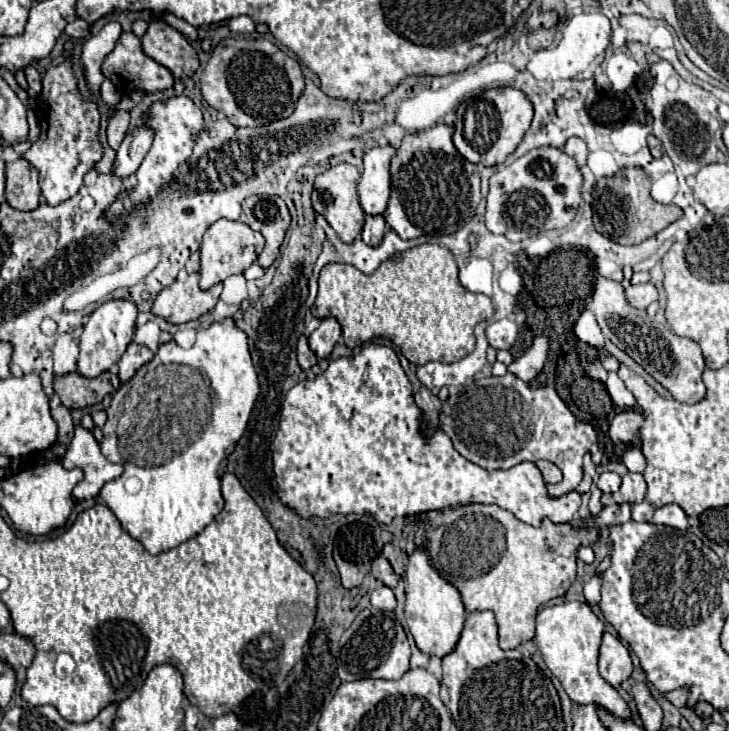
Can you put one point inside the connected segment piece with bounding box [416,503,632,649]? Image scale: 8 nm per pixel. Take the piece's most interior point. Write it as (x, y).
(497, 562)

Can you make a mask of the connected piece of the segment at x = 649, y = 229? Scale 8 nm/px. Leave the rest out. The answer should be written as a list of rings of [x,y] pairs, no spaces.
[[[628,167],[612,177],[596,181],[592,197],[594,197],[592,211],[596,231],[620,245],[642,243],[644,239],[660,233],[664,227],[682,217],[680,207],[662,205],[650,197],[650,177],[640,167]]]

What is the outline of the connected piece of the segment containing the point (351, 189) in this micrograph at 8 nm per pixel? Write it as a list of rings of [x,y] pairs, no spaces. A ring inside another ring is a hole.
[[[340,163],[324,173],[320,173],[314,181],[314,191],[312,191],[312,205],[314,209],[330,223],[330,227],[338,233],[338,237],[344,241],[344,243],[352,243],[360,233],[362,233],[362,227],[364,227],[364,219],[366,219],[366,213],[362,211],[360,207],[360,201],[358,201],[358,181],[360,181],[360,173],[354,165],[350,163]]]

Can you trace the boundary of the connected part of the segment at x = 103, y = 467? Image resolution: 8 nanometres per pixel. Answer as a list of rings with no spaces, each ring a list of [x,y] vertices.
[[[76,427],[74,439],[68,445],[68,451],[62,459],[66,469],[80,467],[84,471],[84,479],[74,487],[76,499],[94,499],[102,485],[120,477],[124,467],[120,463],[110,463],[102,451],[98,441],[94,439],[92,431],[84,427]]]

